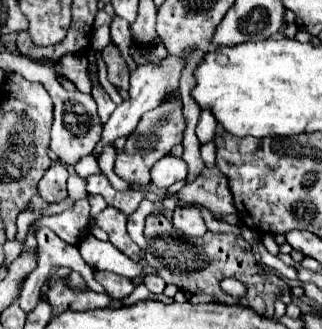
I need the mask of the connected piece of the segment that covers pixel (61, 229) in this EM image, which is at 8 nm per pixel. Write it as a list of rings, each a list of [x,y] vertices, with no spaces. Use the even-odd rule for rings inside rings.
[[[84,196],[84,198],[76,200],[72,204],[72,208],[56,214],[56,216],[42,218],[42,220],[34,222],[31,226],[35,234],[40,228],[48,226],[64,242],[76,244],[88,234],[88,212],[90,212],[90,204],[88,204],[88,196]]]

